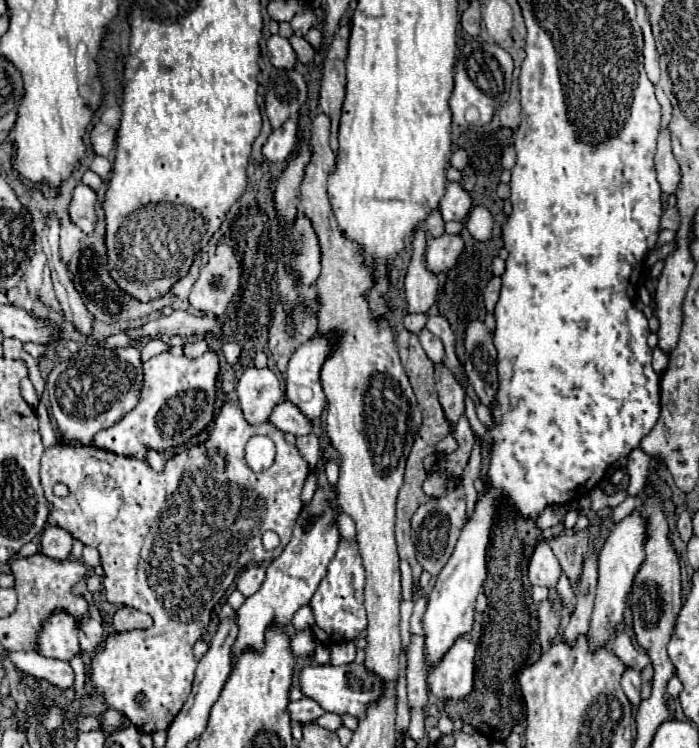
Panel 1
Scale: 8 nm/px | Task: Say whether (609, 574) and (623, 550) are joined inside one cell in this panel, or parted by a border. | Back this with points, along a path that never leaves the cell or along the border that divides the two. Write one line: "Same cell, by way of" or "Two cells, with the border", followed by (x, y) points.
Same cell, by way of (607, 573)

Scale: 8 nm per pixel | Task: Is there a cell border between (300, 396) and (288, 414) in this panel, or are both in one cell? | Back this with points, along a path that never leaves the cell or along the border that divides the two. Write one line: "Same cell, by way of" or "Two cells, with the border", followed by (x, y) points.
Two cells, with the border (284, 399), (299, 407), (303, 416), (307, 417), (307, 420), (312, 420)

